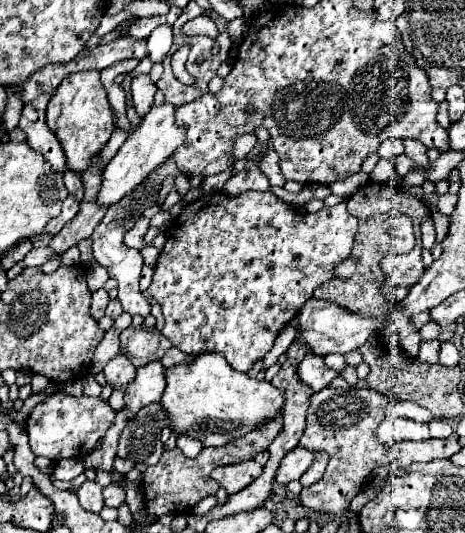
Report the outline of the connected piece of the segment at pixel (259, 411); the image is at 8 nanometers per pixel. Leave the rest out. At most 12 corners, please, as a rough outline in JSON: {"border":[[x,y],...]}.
{"border":[[217,353],[165,369],[177,435],[221,447],[283,409],[283,393]]}

